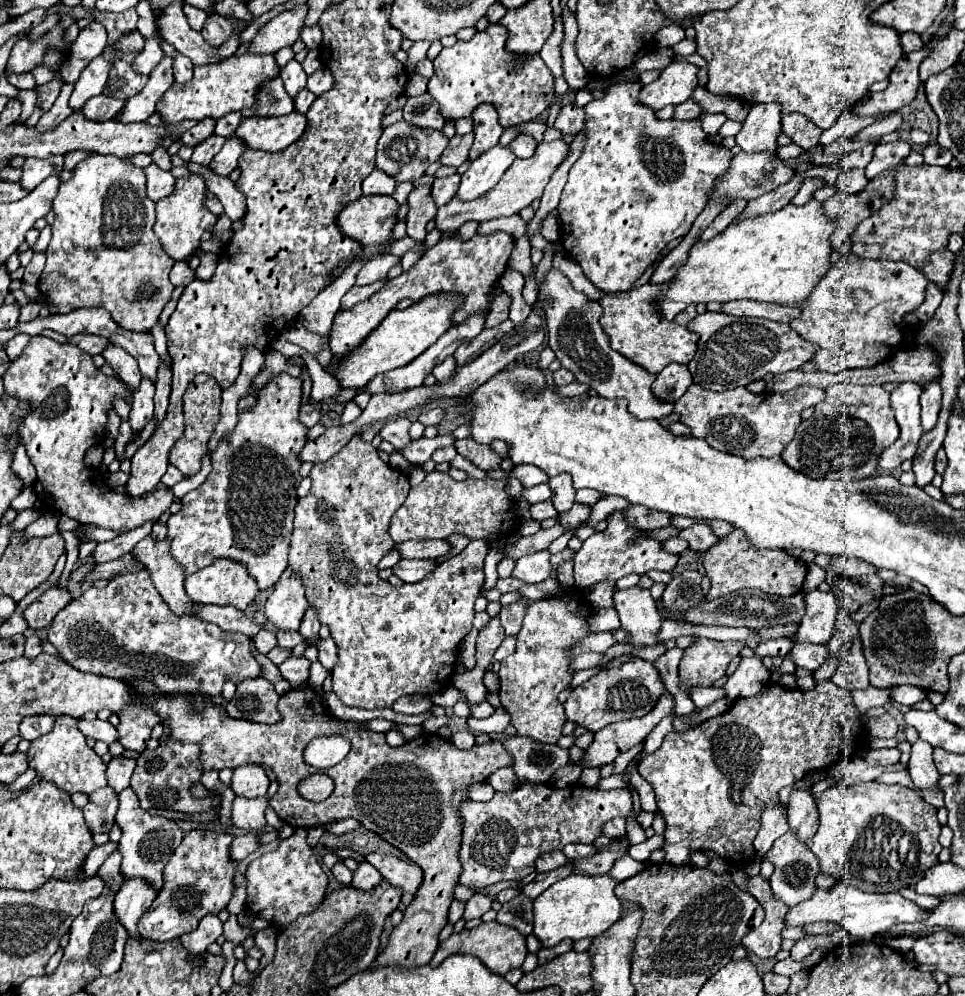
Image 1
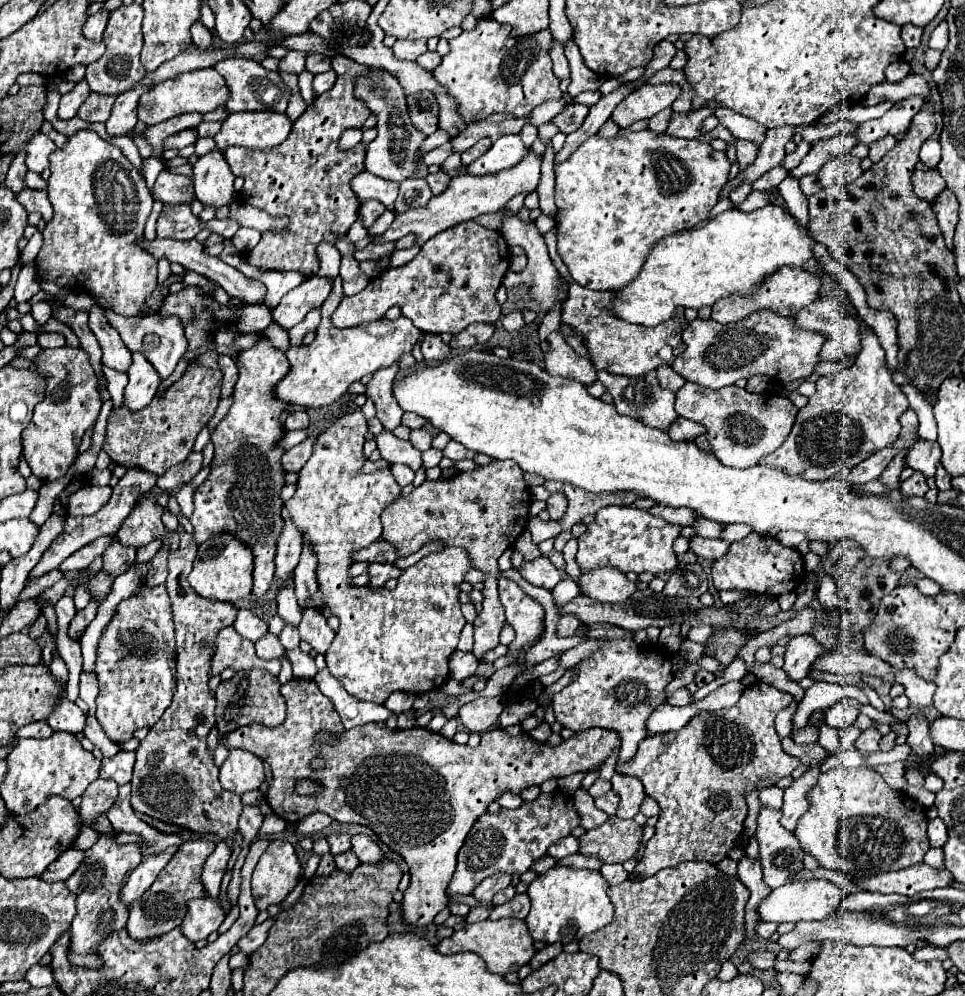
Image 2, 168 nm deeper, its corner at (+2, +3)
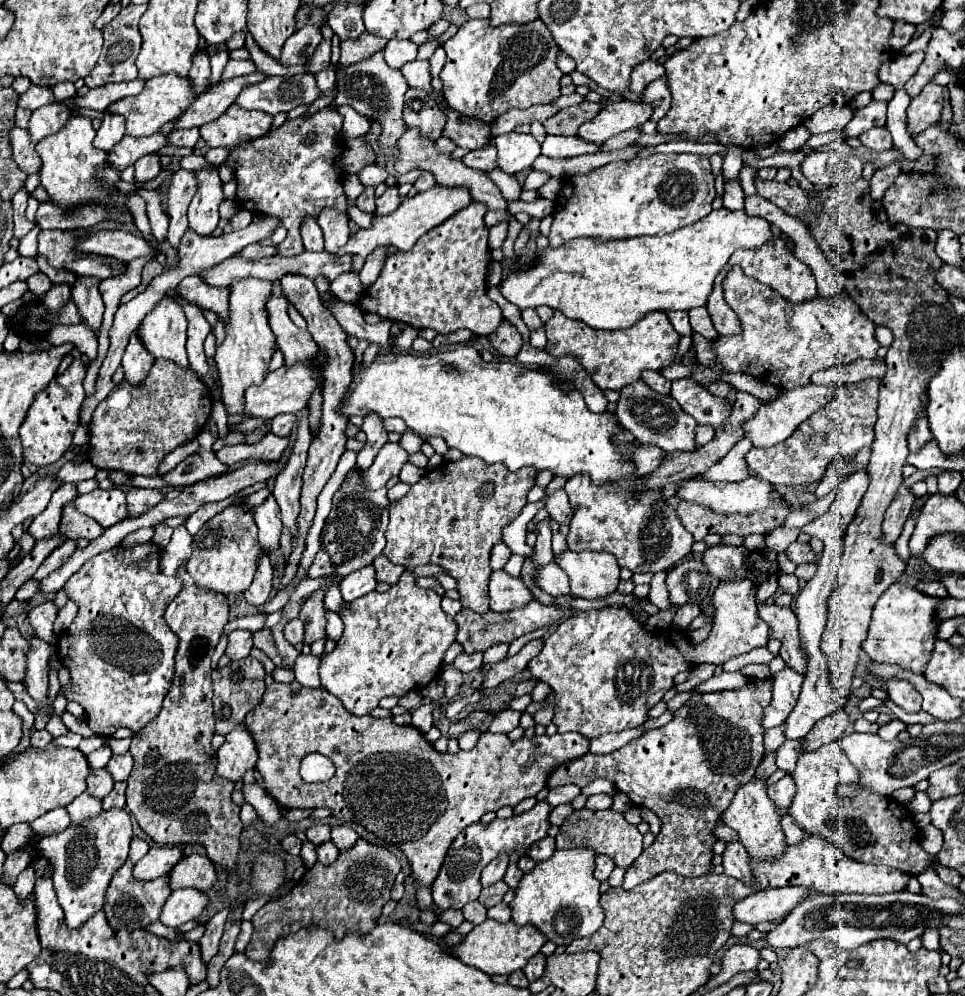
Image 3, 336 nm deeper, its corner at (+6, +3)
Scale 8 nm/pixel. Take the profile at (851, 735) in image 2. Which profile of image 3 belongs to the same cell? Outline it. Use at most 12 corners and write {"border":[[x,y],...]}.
{"border":[[790,774],[768,786],[776,812],[784,816],[796,796]]}

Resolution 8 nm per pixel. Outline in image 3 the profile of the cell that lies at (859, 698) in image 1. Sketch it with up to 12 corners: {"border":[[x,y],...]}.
{"border":[[846,710],[832,712],[814,724],[804,750],[842,738],[848,726]]}

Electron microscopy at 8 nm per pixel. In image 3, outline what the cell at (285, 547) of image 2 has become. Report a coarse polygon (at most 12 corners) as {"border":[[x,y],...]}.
{"border":[[274,496],[254,508],[258,540],[266,552],[280,548],[282,520]]}

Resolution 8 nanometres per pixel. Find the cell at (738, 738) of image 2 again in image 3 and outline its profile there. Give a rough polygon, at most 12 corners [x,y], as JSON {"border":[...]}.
{"border":[[772,680],[692,696],[672,722],[562,766],[662,822],[626,870],[712,870],[714,828],[764,758]]}

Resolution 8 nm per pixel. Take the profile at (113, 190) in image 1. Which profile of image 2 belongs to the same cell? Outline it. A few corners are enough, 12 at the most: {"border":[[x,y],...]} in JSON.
{"border":[[120,148],[50,154],[40,280],[122,316],[156,288],[152,210]]}

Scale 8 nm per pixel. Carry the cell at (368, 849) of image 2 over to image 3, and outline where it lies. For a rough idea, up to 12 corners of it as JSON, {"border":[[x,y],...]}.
{"border":[[348,826],[332,828],[338,850],[350,850],[358,834]]}

